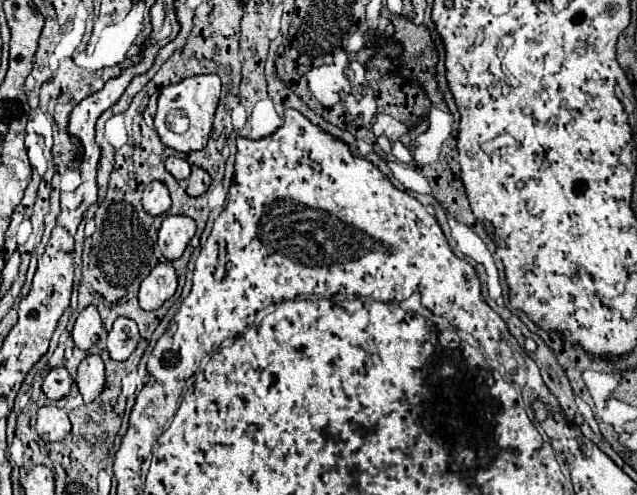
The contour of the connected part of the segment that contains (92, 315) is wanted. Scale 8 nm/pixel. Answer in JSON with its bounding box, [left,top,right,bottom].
[72,305,102,351]

